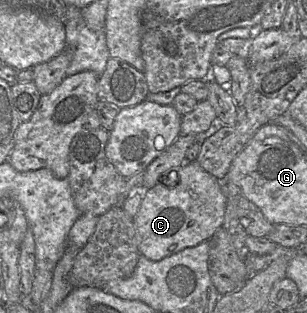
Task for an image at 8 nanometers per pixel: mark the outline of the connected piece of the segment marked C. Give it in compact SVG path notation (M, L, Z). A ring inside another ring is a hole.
M196 160L171 170L179 175L178 183L167 186L159 181L148 189L134 217L138 249L153 261L208 241L224 223L227 197L221 180L204 170Z

